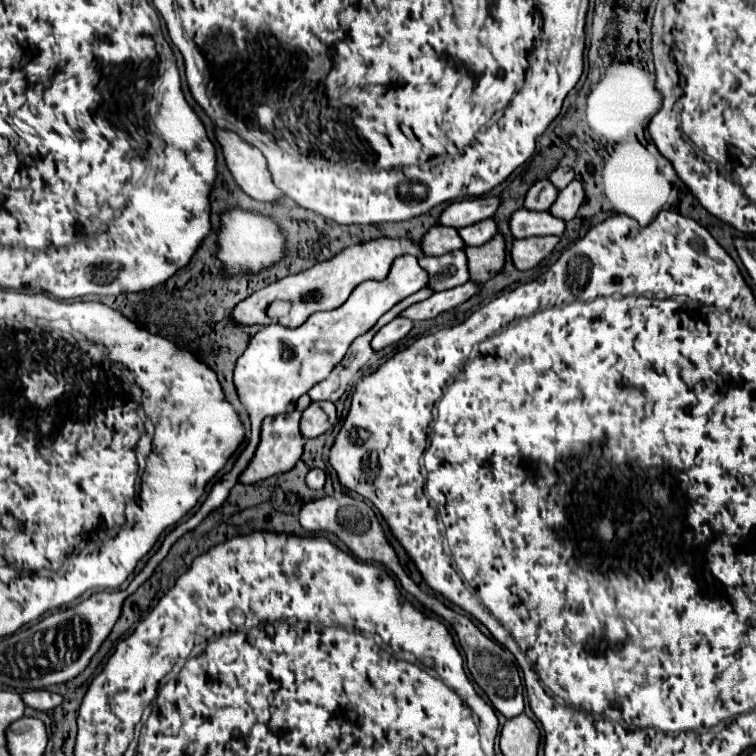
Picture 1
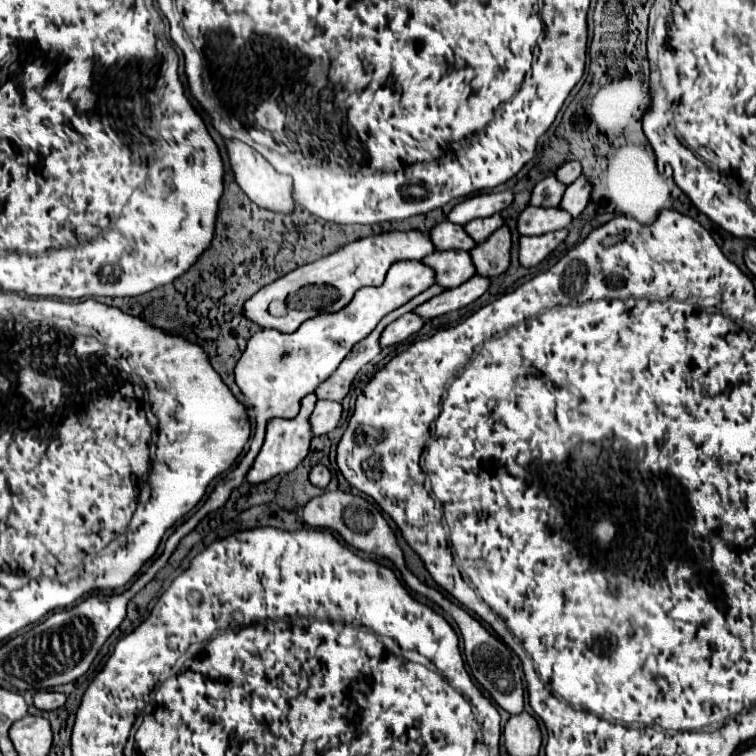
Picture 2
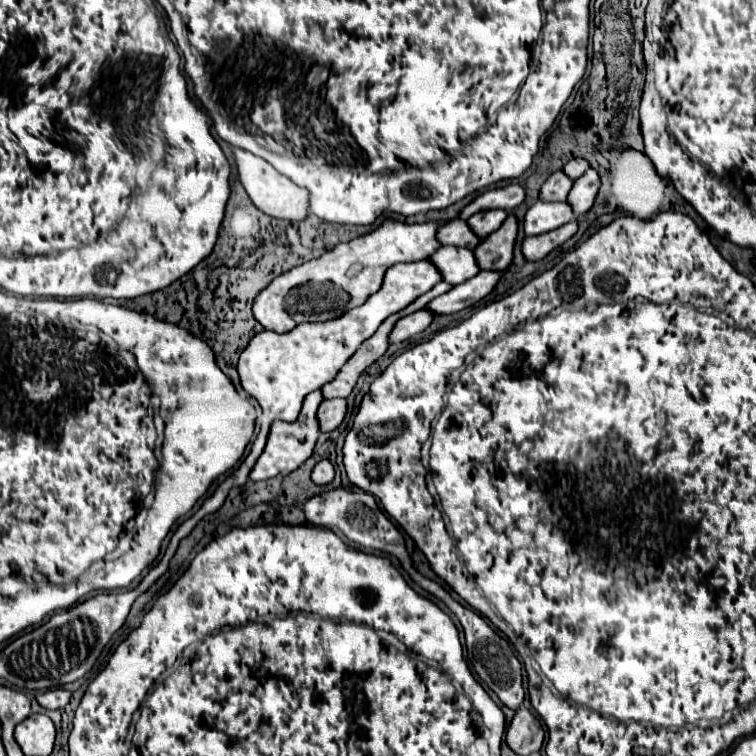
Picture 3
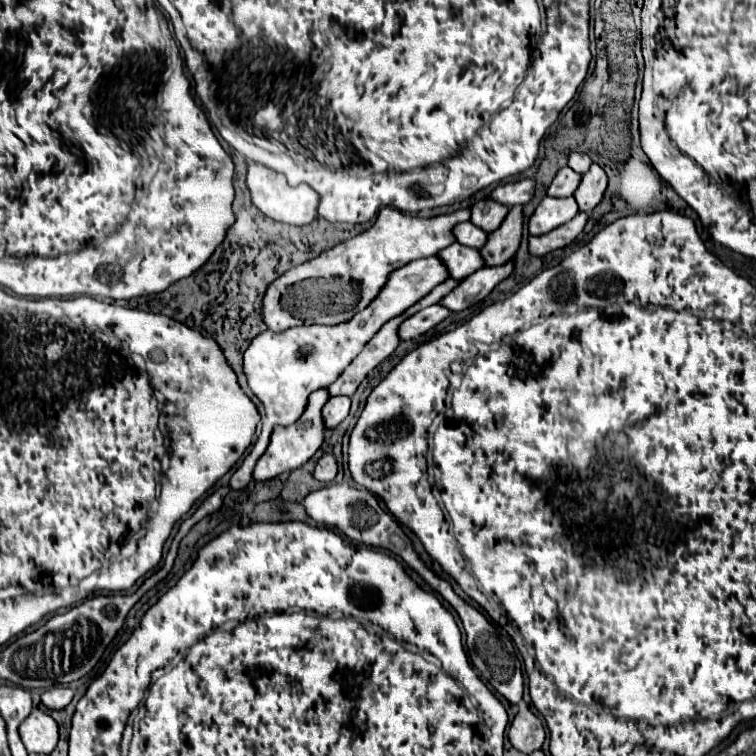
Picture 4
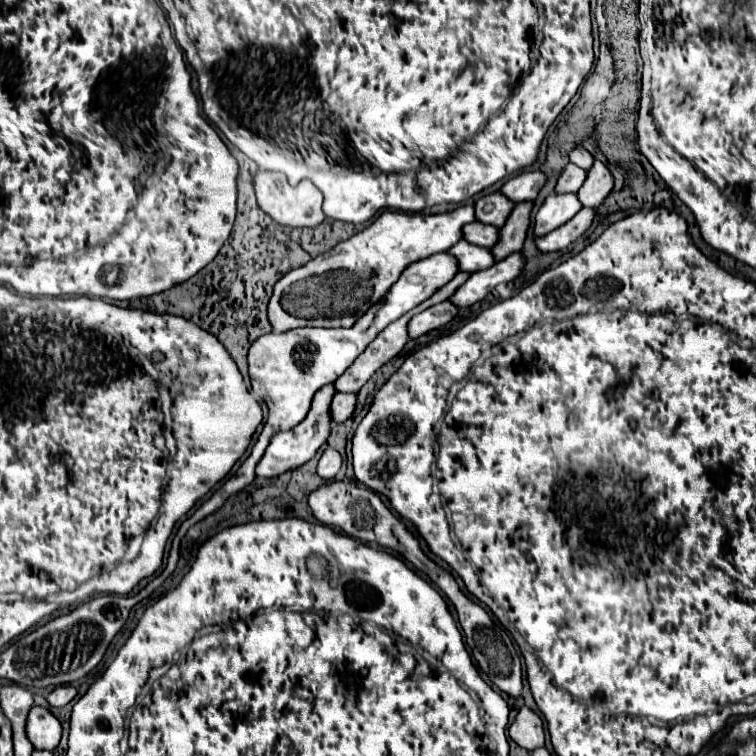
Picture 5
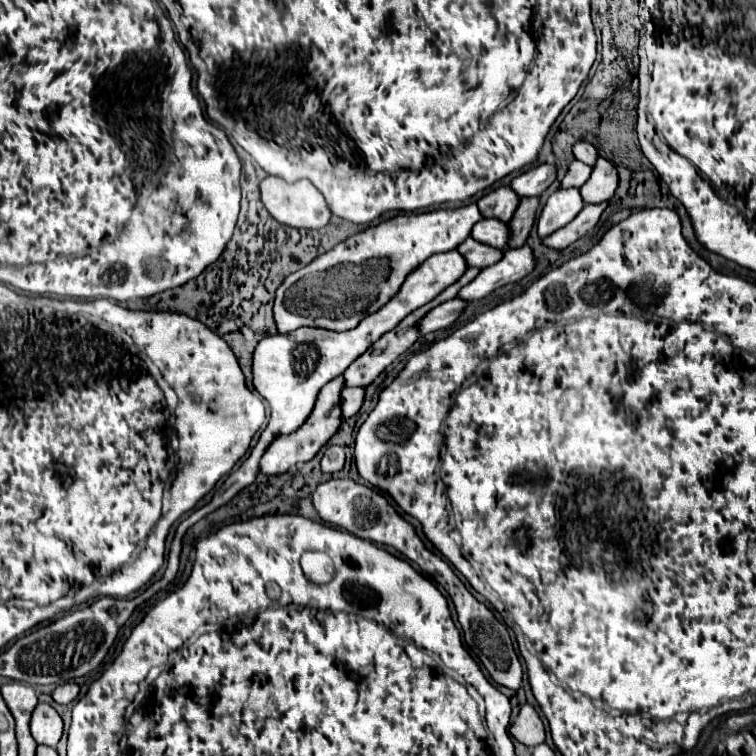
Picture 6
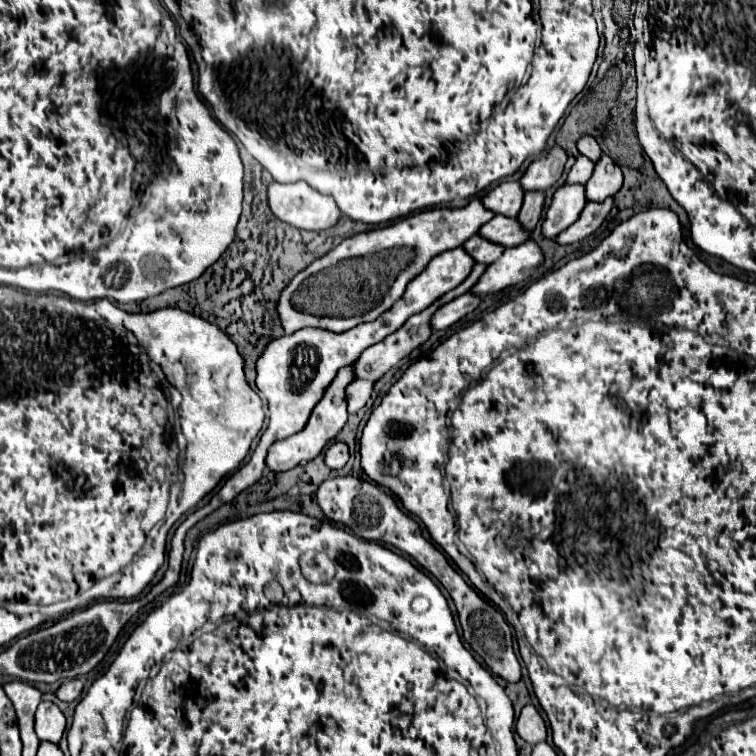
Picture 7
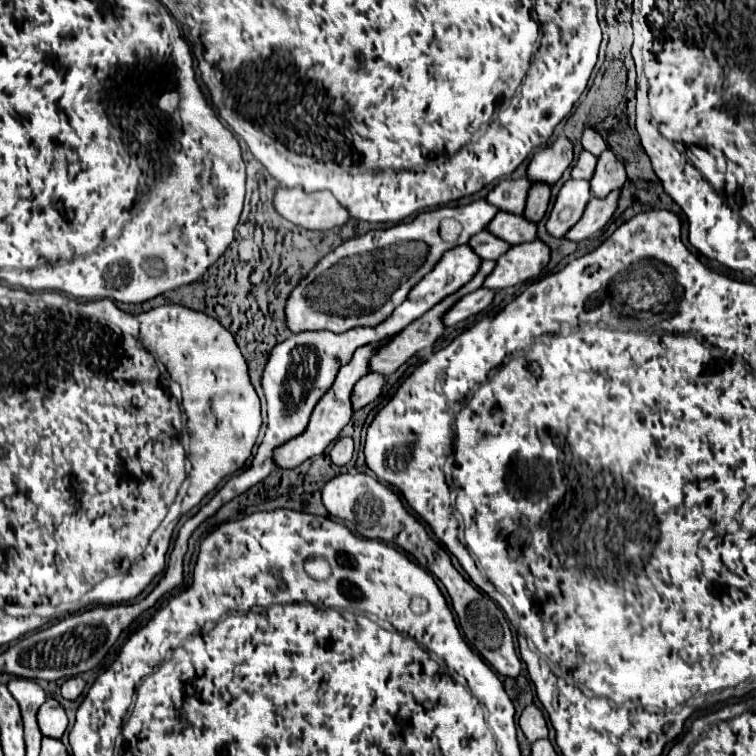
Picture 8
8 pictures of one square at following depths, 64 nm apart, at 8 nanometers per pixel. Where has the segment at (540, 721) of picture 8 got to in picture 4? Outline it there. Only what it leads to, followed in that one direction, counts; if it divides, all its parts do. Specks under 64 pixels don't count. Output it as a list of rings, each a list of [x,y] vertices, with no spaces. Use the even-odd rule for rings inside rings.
[[[522,704],[512,726],[508,728],[508,740],[512,742],[512,746],[520,752],[534,752],[538,748],[542,748],[544,744],[544,726],[540,722],[540,718],[526,706]]]

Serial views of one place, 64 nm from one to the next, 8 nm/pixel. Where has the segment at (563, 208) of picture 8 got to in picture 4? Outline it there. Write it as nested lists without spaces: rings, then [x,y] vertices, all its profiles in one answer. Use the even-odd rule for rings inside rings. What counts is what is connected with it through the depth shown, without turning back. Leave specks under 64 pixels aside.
[[[546,196],[540,202],[540,206],[536,208],[536,212],[532,214],[528,230],[532,236],[546,234],[546,232],[562,226],[562,222],[572,220],[574,214],[578,214],[578,204],[576,204],[574,196],[568,196],[568,198]]]

